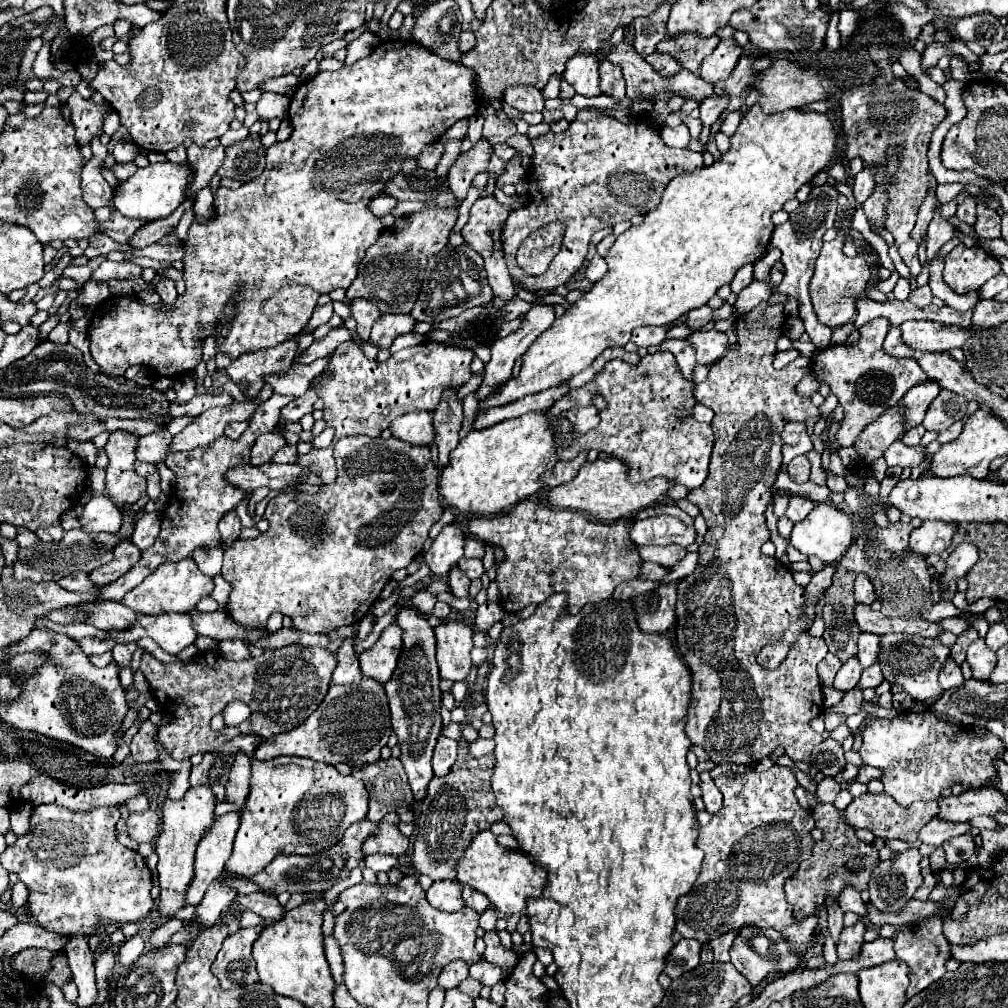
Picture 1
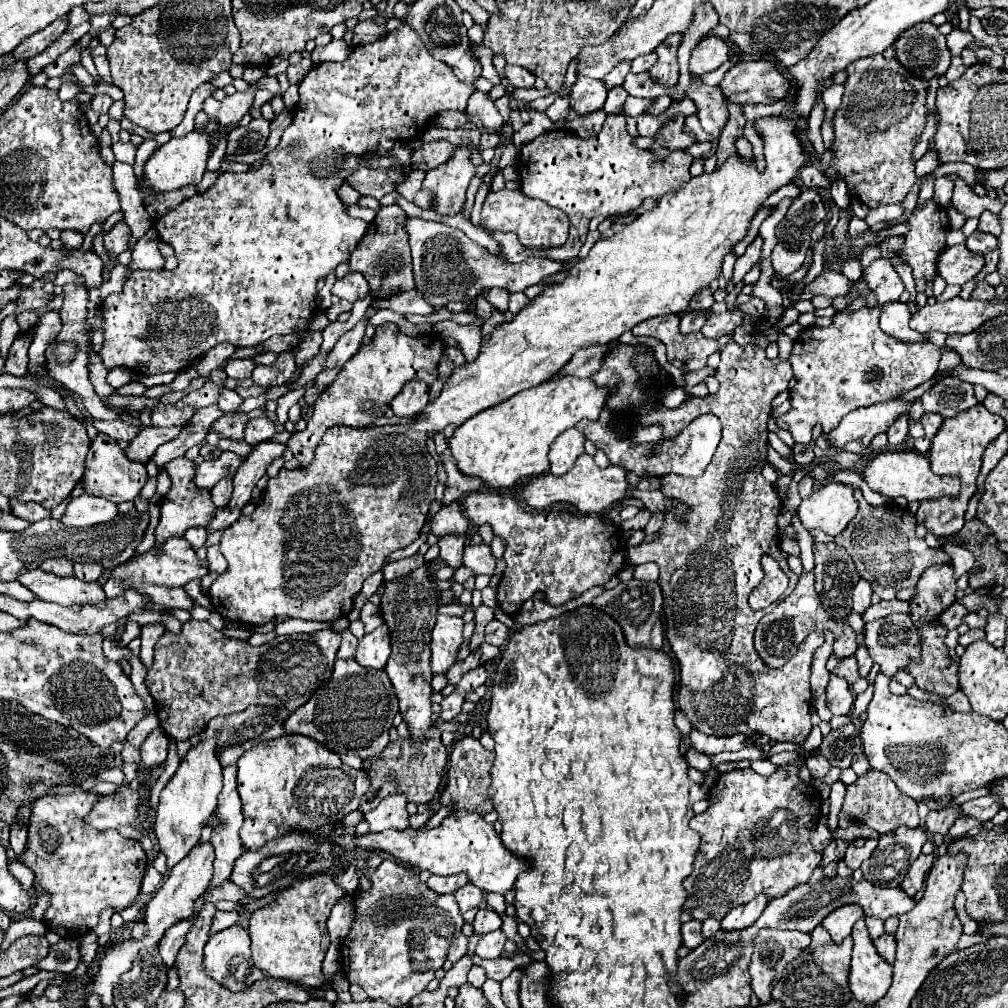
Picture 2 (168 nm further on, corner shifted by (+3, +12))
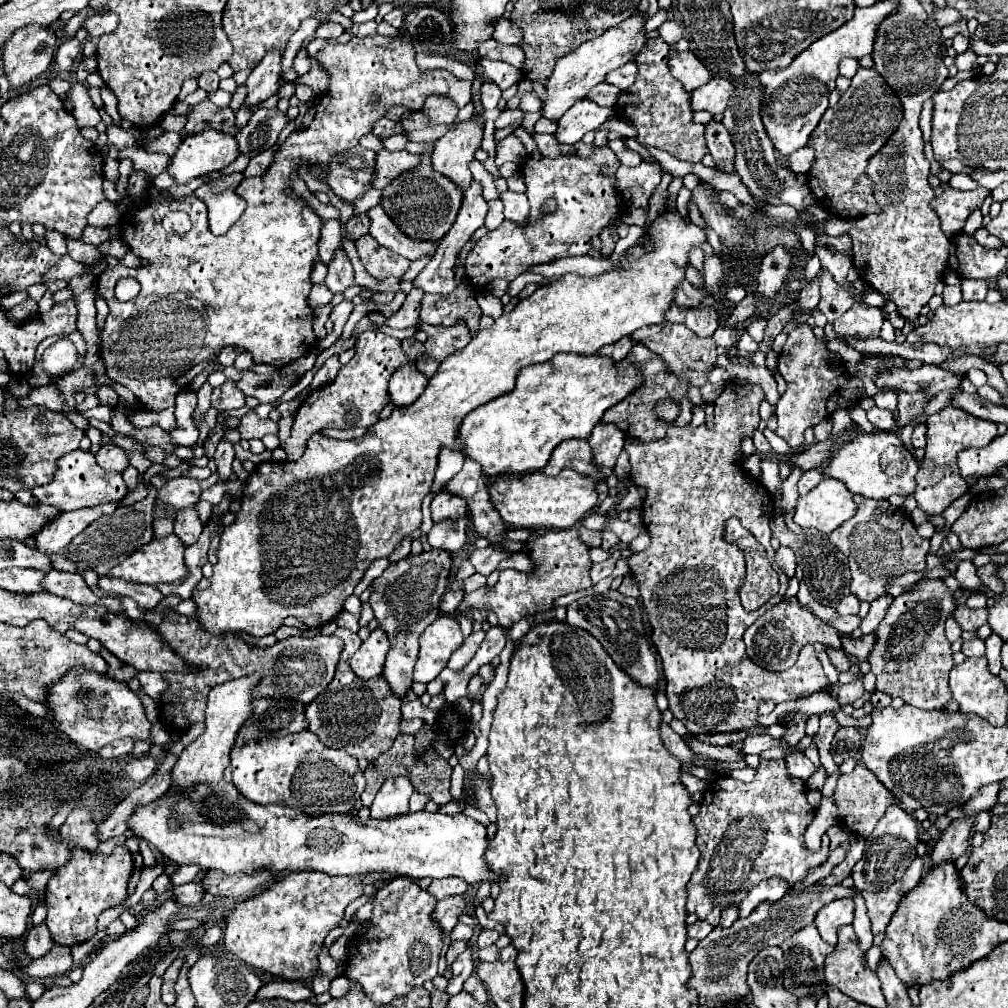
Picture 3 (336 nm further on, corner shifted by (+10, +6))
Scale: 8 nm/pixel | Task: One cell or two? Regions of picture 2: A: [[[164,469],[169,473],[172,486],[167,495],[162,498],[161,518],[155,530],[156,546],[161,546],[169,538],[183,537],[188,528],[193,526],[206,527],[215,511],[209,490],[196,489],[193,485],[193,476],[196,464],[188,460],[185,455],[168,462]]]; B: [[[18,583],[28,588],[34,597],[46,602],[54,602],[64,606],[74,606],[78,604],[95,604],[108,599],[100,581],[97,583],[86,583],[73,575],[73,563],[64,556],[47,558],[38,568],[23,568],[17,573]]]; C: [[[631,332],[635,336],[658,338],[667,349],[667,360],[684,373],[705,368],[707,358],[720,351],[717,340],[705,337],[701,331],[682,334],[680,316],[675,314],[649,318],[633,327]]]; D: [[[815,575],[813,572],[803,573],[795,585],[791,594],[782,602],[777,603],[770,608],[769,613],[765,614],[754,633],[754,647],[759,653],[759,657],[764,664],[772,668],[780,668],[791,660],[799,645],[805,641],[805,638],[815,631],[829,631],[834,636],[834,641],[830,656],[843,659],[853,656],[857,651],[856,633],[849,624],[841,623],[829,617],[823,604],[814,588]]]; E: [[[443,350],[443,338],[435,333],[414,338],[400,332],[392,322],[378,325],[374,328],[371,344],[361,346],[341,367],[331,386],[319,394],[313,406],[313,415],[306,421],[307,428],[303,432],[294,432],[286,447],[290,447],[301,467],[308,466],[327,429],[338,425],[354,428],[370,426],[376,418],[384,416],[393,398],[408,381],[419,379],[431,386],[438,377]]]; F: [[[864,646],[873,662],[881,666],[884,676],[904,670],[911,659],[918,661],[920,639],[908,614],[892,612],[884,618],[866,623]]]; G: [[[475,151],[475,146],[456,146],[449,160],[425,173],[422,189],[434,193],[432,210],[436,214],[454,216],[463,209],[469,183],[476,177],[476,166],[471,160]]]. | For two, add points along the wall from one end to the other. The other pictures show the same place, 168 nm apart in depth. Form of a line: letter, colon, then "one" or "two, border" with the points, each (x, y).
A: one
B: two, border (39, 567), (58, 575), (72, 575)
C: one
D: one
E: one
F: one
G: one

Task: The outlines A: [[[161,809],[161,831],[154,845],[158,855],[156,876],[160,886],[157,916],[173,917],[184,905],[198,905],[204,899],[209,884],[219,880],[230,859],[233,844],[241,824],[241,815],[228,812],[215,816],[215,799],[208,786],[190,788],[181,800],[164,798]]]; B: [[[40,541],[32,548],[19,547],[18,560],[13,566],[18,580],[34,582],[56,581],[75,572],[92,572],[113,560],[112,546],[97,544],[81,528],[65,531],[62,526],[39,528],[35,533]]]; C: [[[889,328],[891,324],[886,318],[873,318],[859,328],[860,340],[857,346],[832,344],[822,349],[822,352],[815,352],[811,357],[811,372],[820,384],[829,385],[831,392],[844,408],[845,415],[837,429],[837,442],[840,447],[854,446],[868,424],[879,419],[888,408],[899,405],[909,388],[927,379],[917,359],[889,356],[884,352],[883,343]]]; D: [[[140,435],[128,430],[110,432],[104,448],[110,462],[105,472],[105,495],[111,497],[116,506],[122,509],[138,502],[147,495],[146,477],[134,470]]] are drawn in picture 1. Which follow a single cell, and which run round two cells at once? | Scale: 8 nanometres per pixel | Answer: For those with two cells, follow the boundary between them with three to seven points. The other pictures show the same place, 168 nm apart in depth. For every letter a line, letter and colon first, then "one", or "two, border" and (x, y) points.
A: two, border (215, 816), (197, 843), (193, 864), (194, 874), (185, 892), (185, 904)
B: two, border (65, 531), (58, 542), (40, 541)
C: one
D: one

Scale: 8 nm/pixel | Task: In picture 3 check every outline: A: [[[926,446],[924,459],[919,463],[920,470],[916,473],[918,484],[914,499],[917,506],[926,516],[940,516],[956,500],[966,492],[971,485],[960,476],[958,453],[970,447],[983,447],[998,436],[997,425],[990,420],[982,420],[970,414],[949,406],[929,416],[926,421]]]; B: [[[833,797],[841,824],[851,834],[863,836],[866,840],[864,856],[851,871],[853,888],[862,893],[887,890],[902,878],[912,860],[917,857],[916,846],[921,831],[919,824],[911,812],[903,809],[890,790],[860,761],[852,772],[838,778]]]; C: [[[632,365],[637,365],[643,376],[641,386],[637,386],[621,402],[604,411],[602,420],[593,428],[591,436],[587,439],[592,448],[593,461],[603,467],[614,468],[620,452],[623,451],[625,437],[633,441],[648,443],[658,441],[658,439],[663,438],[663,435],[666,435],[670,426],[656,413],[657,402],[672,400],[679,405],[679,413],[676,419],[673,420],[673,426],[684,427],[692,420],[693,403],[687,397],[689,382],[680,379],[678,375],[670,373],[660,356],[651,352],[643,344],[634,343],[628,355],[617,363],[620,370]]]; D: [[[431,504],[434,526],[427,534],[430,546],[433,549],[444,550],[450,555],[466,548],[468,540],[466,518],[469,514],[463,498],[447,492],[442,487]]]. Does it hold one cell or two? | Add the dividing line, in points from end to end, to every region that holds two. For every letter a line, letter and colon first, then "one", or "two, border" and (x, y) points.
A: one
B: two, border (897, 804), (892, 804), (885, 810), (885, 813), (865, 839)
C: two, border (600, 421), (612, 422), (625, 436)
D: two, border (465, 519), (445, 520), (434, 523)

